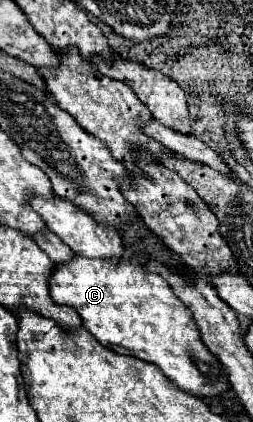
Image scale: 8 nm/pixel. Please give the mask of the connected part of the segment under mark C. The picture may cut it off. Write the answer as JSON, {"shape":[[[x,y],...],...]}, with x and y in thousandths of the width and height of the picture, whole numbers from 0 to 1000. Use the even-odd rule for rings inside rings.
{"shape":[[[289,609],[273,623],[241,623],[241,628],[217,633],[217,642],[209,642],[209,652],[202,652],[202,666],[194,666],[194,690],[202,690],[202,709],[209,709],[225,723],[281,723],[281,727],[296,727],[296,737],[304,737],[304,742],[320,746],[320,756],[328,756],[328,775],[336,775],[336,780],[344,780],[344,784],[352,784],[352,789],[360,789],[399,818],[447,827],[447,832],[470,836],[470,841],[518,841],[518,846],[542,846],[542,851],[565,851],[565,855],[589,855],[589,860],[621,865],[621,870],[636,874],[636,884],[644,884],[676,908],[692,908],[715,927],[731,922],[731,931],[755,931],[755,936],[794,941],[794,945],[858,945],[858,941],[874,941],[881,931],[897,931],[897,927],[913,922],[905,893],[889,889],[889,870],[874,870],[874,860],[858,860],[850,841],[826,836],[818,822],[794,813],[794,799],[787,799],[779,770],[763,765],[763,751],[747,746],[747,732],[739,732],[739,727],[692,704],[692,694],[676,690],[676,680],[660,675],[652,661],[636,661],[636,656],[613,652],[613,647],[573,642],[549,623],[510,618],[510,614],[478,614],[470,623],[455,623],[455,618],[407,618],[407,614],[304,614],[304,609]],[[779,855],[826,865],[826,884],[818,884],[818,889],[787,879]]]}

